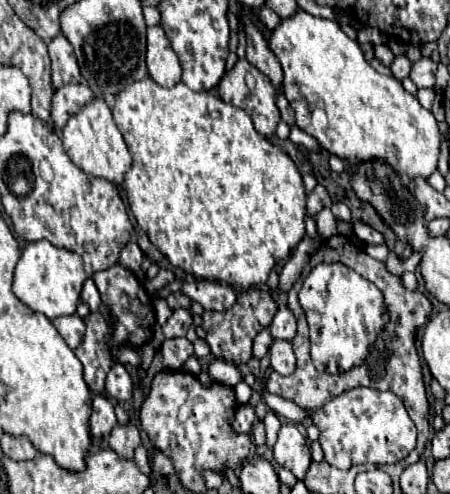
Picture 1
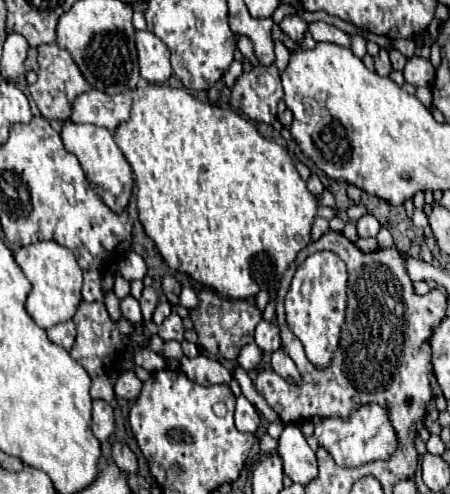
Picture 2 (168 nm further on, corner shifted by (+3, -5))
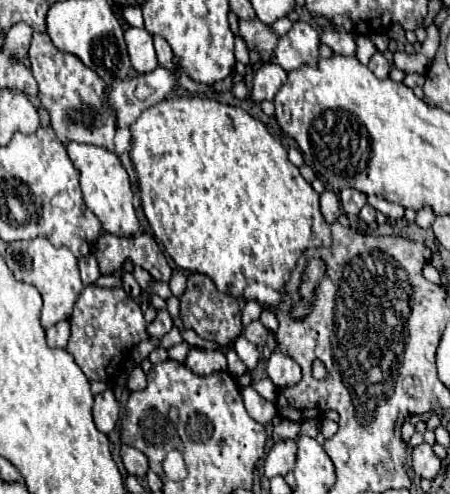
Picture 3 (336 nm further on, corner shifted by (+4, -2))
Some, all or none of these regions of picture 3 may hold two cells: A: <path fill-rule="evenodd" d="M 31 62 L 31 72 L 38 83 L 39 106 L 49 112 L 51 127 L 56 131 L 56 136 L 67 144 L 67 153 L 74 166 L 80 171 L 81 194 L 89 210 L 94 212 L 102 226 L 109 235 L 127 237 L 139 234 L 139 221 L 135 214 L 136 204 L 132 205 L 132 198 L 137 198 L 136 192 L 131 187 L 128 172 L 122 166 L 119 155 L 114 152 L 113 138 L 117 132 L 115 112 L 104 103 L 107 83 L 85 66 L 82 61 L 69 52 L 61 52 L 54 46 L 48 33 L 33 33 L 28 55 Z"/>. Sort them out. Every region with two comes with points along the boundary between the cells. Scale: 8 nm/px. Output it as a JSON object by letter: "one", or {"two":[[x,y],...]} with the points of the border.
{"A":{"two":[[67,145],[71,140],[75,140],[103,145],[113,151]]}}

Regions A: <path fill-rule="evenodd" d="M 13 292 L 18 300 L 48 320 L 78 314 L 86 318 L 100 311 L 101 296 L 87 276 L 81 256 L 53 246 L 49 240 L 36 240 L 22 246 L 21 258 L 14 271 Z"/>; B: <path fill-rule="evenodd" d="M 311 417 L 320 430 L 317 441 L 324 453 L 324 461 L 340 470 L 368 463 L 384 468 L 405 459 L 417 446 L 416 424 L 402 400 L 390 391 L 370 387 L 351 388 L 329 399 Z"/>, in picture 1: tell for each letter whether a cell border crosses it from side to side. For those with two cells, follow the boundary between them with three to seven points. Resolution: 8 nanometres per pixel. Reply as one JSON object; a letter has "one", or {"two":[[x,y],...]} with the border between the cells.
{"A":{"two":[[88,276],[83,282],[79,293],[75,312]]},"B":"one"}

